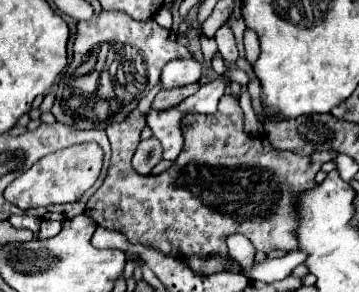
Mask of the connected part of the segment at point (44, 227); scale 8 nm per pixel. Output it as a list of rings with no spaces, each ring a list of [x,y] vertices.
[[[42,220],[38,238],[47,239],[56,236],[60,232],[60,228],[62,228],[62,224],[59,221]]]

